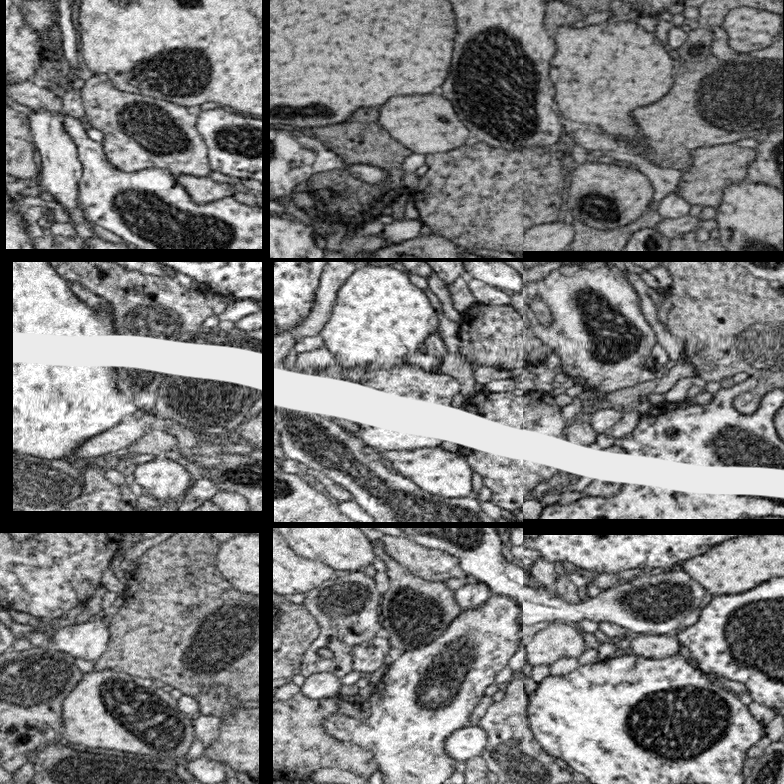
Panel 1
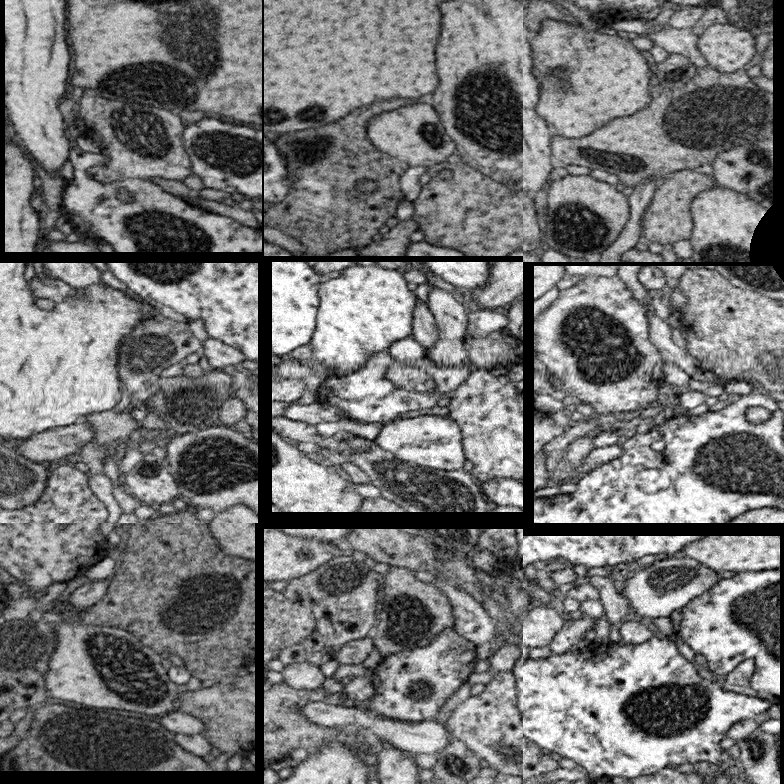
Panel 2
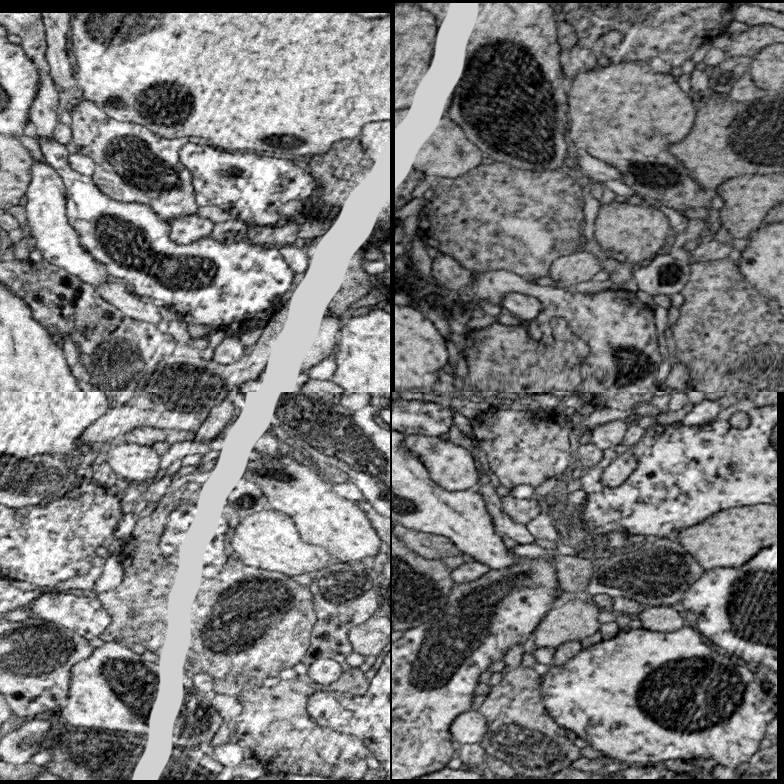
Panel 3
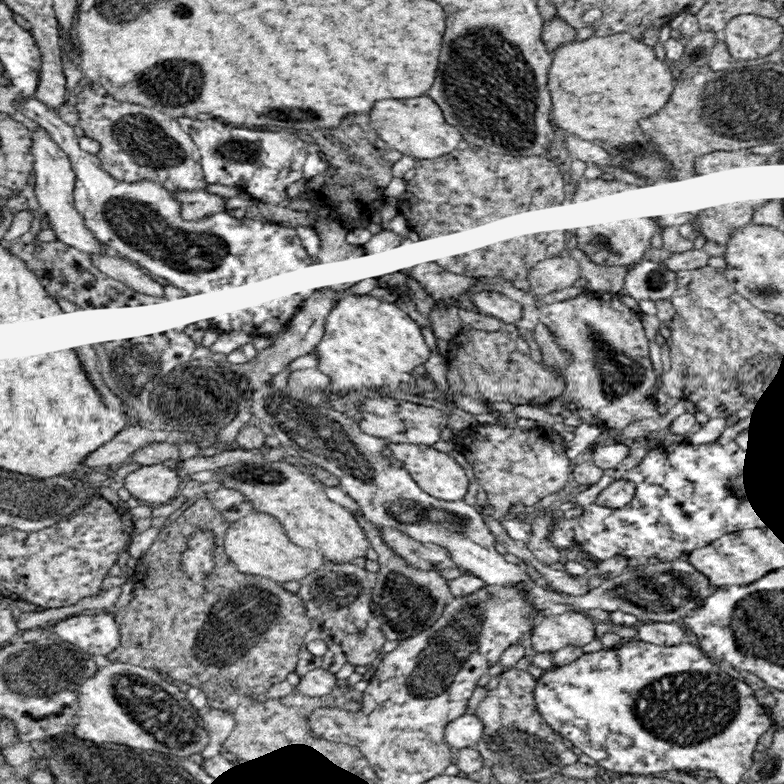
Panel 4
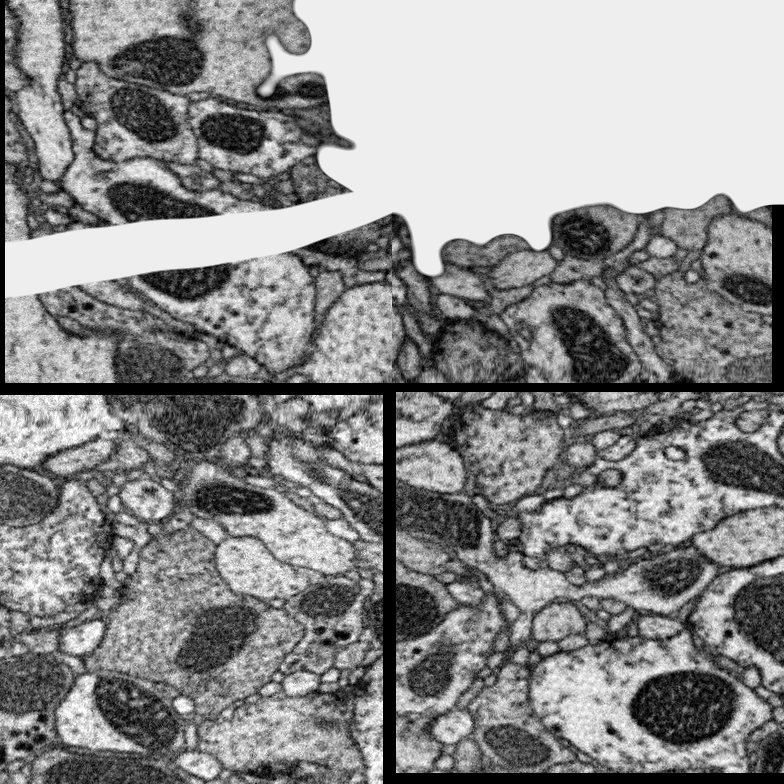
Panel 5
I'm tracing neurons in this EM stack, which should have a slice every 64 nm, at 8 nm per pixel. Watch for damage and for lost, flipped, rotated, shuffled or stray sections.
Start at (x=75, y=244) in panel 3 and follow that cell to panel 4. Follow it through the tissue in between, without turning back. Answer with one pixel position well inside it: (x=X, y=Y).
(x=53, y=180)

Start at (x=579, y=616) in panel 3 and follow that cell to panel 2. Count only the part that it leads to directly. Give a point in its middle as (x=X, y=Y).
(x=538, y=624)

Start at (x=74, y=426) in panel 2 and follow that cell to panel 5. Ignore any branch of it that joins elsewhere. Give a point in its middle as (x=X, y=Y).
(x=67, y=462)

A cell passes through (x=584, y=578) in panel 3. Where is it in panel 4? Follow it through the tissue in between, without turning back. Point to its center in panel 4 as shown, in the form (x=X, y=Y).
(x=574, y=586)

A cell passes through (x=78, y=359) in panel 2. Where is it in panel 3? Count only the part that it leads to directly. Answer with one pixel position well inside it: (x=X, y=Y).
(x=22, y=396)

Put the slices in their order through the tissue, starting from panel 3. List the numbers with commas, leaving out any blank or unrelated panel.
3, 4, 1, 5, 2

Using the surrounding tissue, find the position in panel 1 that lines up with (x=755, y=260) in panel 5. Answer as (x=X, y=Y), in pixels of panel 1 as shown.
(x=765, y=219)

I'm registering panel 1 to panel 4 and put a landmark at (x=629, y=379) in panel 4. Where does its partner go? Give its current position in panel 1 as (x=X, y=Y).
(x=628, y=345)

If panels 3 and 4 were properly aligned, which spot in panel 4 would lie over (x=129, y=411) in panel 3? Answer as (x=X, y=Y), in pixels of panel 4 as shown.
(x=144, y=432)

